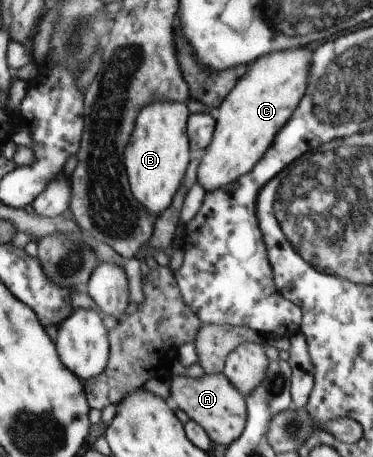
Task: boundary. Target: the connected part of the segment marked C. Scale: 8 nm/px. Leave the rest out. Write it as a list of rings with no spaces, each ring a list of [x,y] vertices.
[[[308,48],[270,51],[267,55],[262,55],[251,63],[250,70],[238,79],[222,104],[209,112],[215,117],[215,131],[211,143],[204,150],[197,170],[197,182],[206,192],[230,186],[239,176],[248,174],[264,156],[276,133],[288,122],[306,92],[308,74],[310,74],[310,58],[312,58],[312,50]]]

